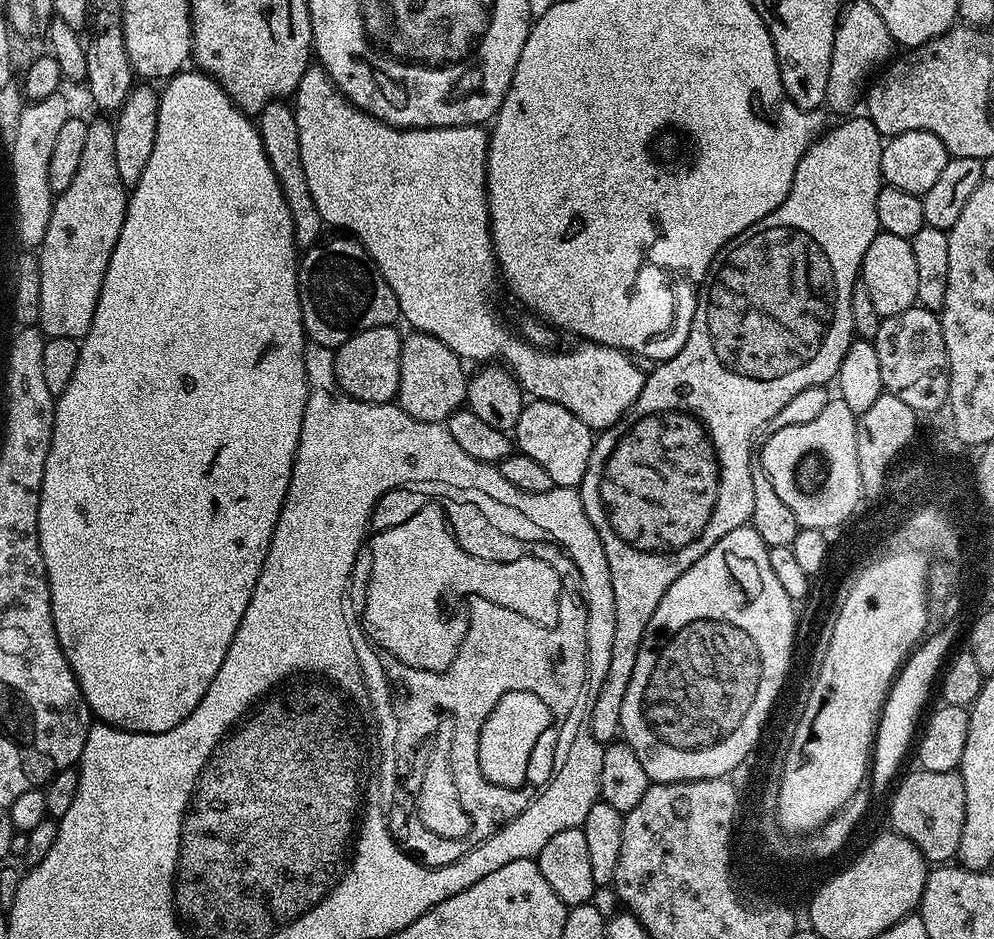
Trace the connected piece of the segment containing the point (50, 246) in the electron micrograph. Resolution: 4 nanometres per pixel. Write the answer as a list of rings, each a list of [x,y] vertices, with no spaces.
[[[93,119],[89,123],[74,182],[52,201],[50,222],[38,249],[42,278],[38,327],[45,337],[80,340],[90,330],[90,322],[94,322],[102,278],[106,278],[106,266],[110,266],[110,254],[114,254],[118,234],[122,234],[124,212],[128,208],[128,196],[122,178],[118,178],[114,159],[115,133],[109,121],[107,124]]]

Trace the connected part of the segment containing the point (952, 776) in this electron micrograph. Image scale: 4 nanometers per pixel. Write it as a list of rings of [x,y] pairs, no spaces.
[[[915,770],[904,781],[899,781],[900,789],[892,796],[892,824],[897,836],[905,836],[924,855],[924,859],[933,865],[940,866],[957,855],[960,851],[962,826],[966,814],[966,786],[962,782],[959,771],[950,772],[925,772]]]

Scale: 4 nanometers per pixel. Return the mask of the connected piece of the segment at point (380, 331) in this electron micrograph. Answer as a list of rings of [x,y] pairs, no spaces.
[[[393,325],[374,326],[370,330],[362,330],[354,334],[348,341],[335,349],[336,361],[334,370],[336,371],[335,387],[344,392],[347,396],[354,397],[367,404],[391,404],[396,399],[398,390],[398,378],[400,377],[400,345],[402,343],[401,333],[396,333],[397,329]]]

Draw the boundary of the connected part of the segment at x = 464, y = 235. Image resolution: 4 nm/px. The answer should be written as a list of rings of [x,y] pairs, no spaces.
[[[309,63],[302,82],[298,82],[294,93],[294,111],[298,122],[298,142],[302,154],[302,170],[306,170],[306,186],[310,186],[310,198],[314,198],[314,206],[318,210],[321,221],[325,225],[333,224],[340,228],[341,233],[351,234],[360,241],[360,245],[368,251],[368,257],[382,274],[382,278],[394,290],[394,298],[398,298],[400,316],[408,319],[408,328],[430,334],[438,338],[454,354],[465,362],[471,360],[484,360],[480,362],[499,362],[512,373],[512,377],[520,383],[521,392],[527,394],[533,400],[549,400],[558,402],[570,410],[570,414],[577,416],[587,428],[603,430],[612,427],[613,424],[624,418],[625,412],[636,401],[638,394],[642,394],[646,379],[645,369],[640,369],[635,359],[629,353],[620,351],[619,348],[602,346],[591,342],[577,343],[573,352],[564,352],[559,356],[556,352],[543,352],[532,344],[527,344],[520,336],[515,336],[504,325],[502,317],[496,313],[496,280],[498,284],[498,265],[496,252],[492,249],[492,221],[488,218],[488,137],[489,133],[483,127],[471,124],[470,126],[454,126],[453,128],[395,128],[384,124],[381,120],[375,120],[372,116],[345,98],[338,89],[336,83],[326,74],[326,70],[319,63]]]

